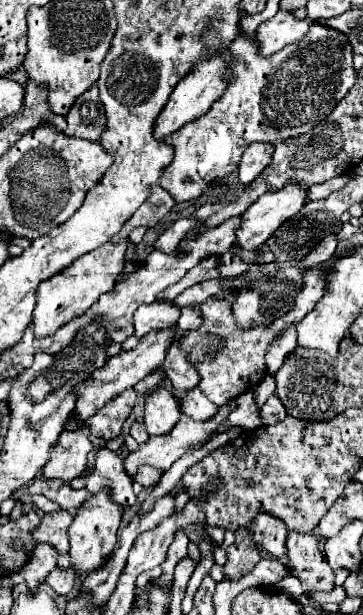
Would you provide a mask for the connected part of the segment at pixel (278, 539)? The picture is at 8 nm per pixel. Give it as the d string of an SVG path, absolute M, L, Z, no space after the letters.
M258 513L254 523L254 541L258 547L266 549L276 559L284 559L286 535L288 535L286 525L278 517L272 517L270 513Z

